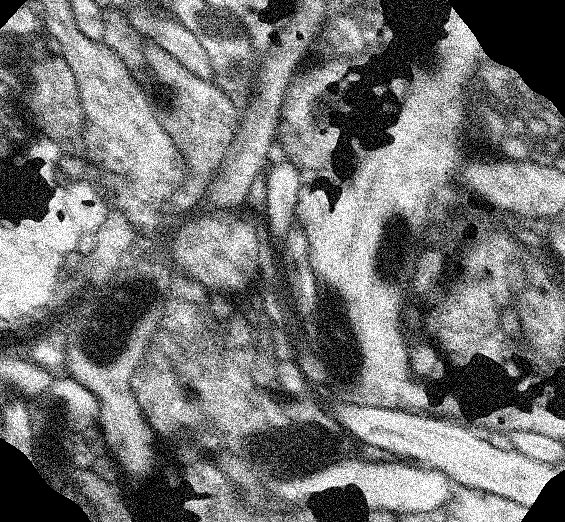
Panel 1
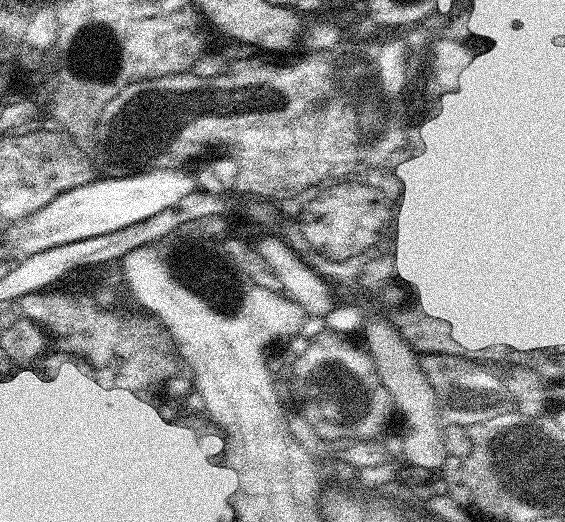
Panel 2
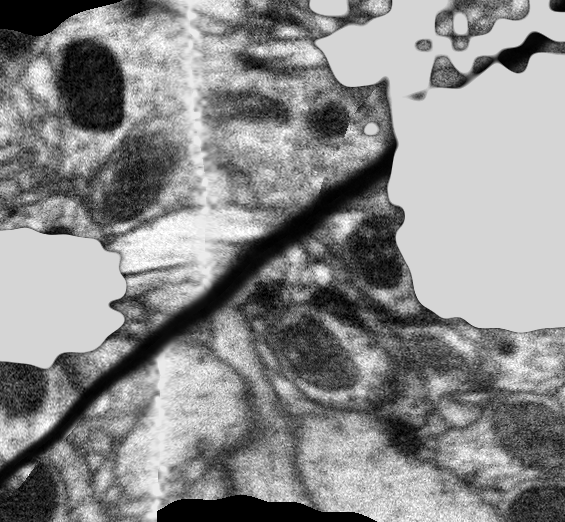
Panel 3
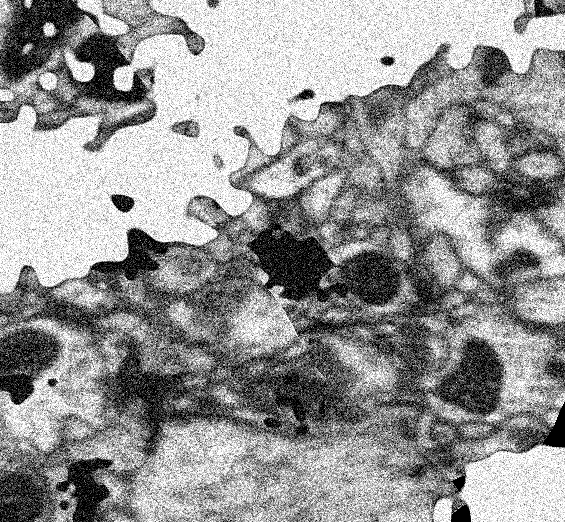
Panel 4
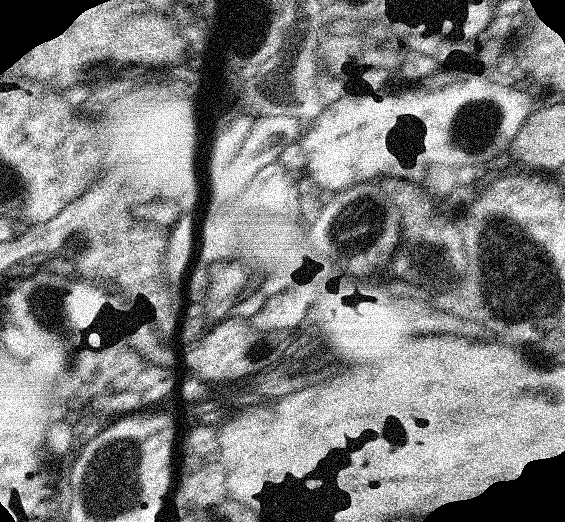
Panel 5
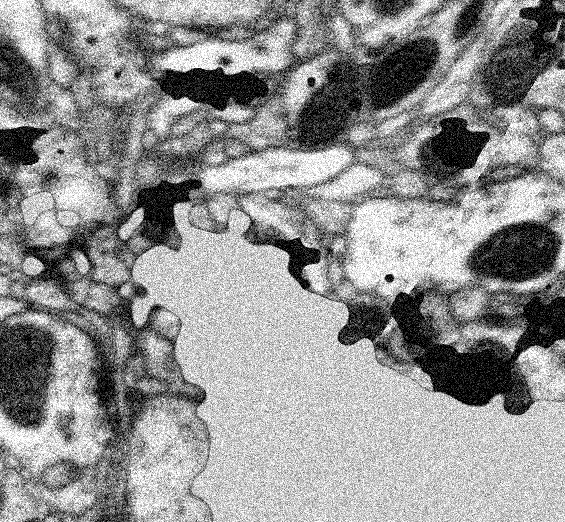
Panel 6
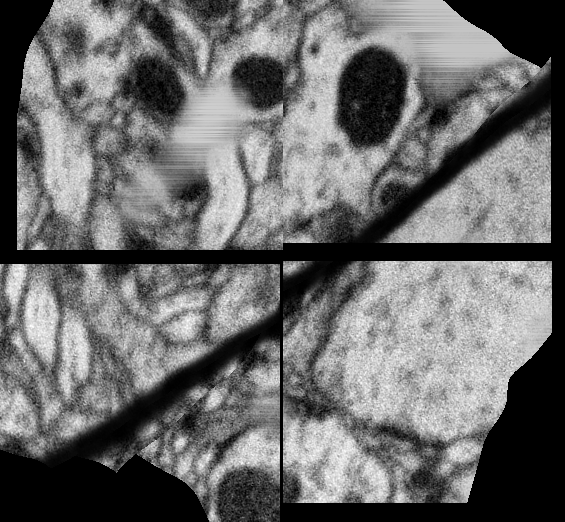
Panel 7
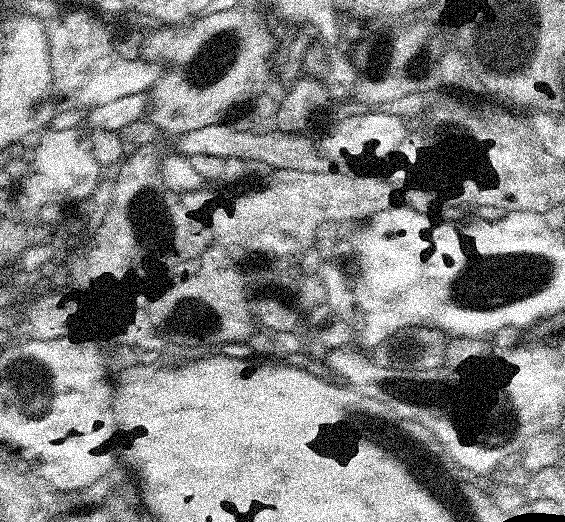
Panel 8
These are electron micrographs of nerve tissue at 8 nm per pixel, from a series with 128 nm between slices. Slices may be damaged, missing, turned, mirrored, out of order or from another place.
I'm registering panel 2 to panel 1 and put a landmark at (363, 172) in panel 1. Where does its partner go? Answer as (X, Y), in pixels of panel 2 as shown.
(267, 374)

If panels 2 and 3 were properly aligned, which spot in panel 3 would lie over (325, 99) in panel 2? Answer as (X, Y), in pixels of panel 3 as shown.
(334, 116)

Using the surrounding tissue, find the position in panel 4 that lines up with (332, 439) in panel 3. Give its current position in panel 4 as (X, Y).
(351, 475)

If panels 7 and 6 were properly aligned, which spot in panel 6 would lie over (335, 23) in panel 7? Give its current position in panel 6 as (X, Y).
(556, 196)

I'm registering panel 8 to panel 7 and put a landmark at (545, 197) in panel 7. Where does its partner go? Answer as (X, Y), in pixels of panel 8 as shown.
(413, 498)

